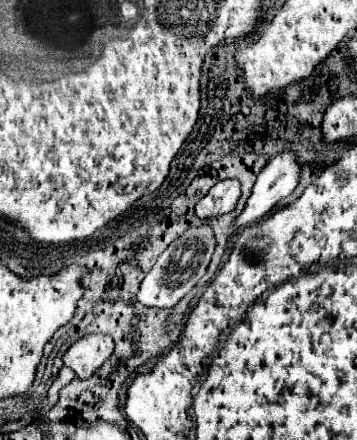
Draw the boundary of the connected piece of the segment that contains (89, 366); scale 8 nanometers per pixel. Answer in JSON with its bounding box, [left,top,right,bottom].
[64,335,114,379]

